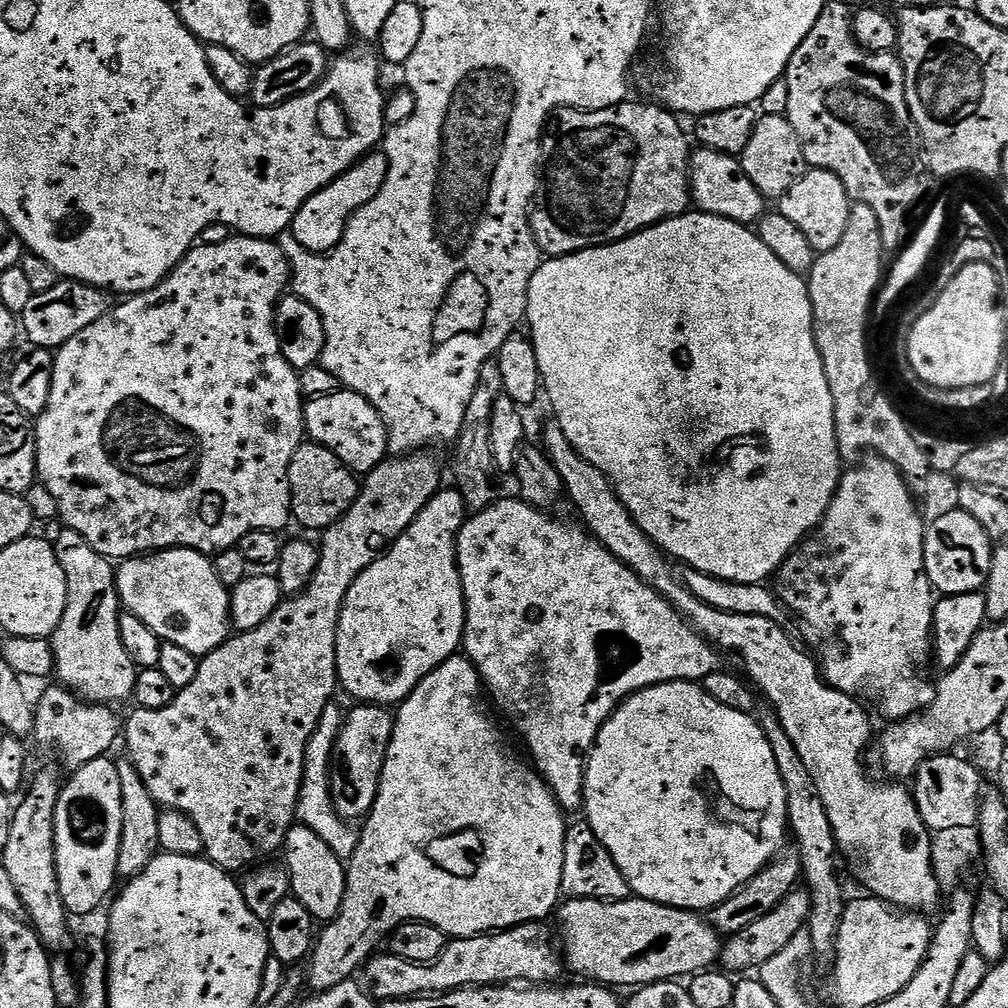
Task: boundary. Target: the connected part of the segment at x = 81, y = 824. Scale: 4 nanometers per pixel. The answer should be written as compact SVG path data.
M112 758L86 762L71 775L61 787L56 807L56 873L64 907L75 917L90 915L117 887L122 782L118 782L116 760Z

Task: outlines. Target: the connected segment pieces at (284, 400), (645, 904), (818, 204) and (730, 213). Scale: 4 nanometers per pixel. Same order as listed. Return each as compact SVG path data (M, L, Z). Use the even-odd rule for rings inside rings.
M233 234L226 242L218 242L217 244L200 244L193 247L184 255L183 260L171 274L165 278L158 286L154 286L148 292L132 294L127 297L125 304L109 307L107 314L102 318L98 318L98 322L93 322L91 326L86 326L86 330L74 334L74 338L70 338L70 342L66 342L60 348L55 349L54 355L54 382L50 382L50 402L46 402L46 410L34 420L34 431L36 433L36 474L39 483L46 486L46 490L50 490L50 494L54 494L54 502L58 502L58 510L60 511L59 519L63 521L67 527L73 528L78 534L82 534L82 538L86 538L86 542L90 542L90 546L94 546L94 550L98 550L98 554L108 557L113 562L122 560L130 560L134 556L142 556L161 551L165 548L192 548L196 552L205 554L215 554L225 552L228 548L235 548L240 543L240 539L246 534L250 534L254 530L266 530L267 532L283 533L283 528L293 523L292 515L292 495L290 494L290 462L294 458L294 454L299 450L301 444L305 443L306 433L304 431L304 405L306 398L300 393L300 377L295 368L290 366L290 362L286 362L286 358L282 354L282 346L278 342L278 334L276 333L276 307L280 304L280 300L289 291L290 288L290 269L288 267L288 259L284 253L283 247L272 238L261 238L259 236L245 236L243 234Z
M629 898L627 900L574 900L565 899L559 905L558 917L560 916L560 932L558 928L558 940L562 945L562 960L572 972L577 972L577 977L587 978L589 981L605 986L611 986L613 989L628 988L627 990L635 990L644 987L645 984L660 984L664 980L673 982L679 981L681 978L691 978L697 972L707 972L719 961L720 950L722 947L722 937L703 915L695 912L688 912L685 908L671 908L665 904L658 902L650 902L649 900L641 900L639 898Z
M814 168L804 173L804 176L778 202L778 211L786 214L802 234L814 246L819 254L826 250L834 250L838 242L842 242L842 234L846 234L846 222L850 222L850 210L853 201L848 198L846 186L842 186L842 178L838 174L828 172L824 168Z
M703 146L697 149L692 152L690 169L690 196L695 207L739 224L755 225L766 211L766 197L754 182L750 182L750 178L746 178L746 170L739 159Z

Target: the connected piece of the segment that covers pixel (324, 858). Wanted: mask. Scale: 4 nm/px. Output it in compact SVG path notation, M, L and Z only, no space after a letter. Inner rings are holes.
M299 822L292 825L284 840L283 856L285 860L283 863L286 865L291 884L291 895L295 896L298 902L302 902L306 910L310 910L313 921L335 920L340 913L342 898L346 894L348 873L345 861L340 860L338 854L334 854L334 850L330 850L330 846L326 846L326 842L318 838L318 834L314 834L314 830Z

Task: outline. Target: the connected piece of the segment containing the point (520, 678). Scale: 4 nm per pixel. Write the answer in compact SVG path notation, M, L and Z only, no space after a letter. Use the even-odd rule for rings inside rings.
M500 498L489 503L487 508L473 511L465 519L456 539L456 561L464 591L462 652L480 672L483 691L492 695L497 710L516 727L517 734L524 739L531 763L548 783L548 789L556 796L560 807L565 813L572 814L575 808L577 811L584 807L584 769L588 754L596 745L598 734L604 723L612 717L612 713L629 696L641 692L643 688L652 688L655 684L669 684L675 680L700 682L711 672L721 671L722 664L721 653L676 611L676 607L665 596L659 596L638 573L627 568L618 558L614 558L614 554L610 554L610 550L606 550L606 546L602 546L587 528L579 523L571 524L568 520L555 520L550 515L552 514L528 504L521 498Z

